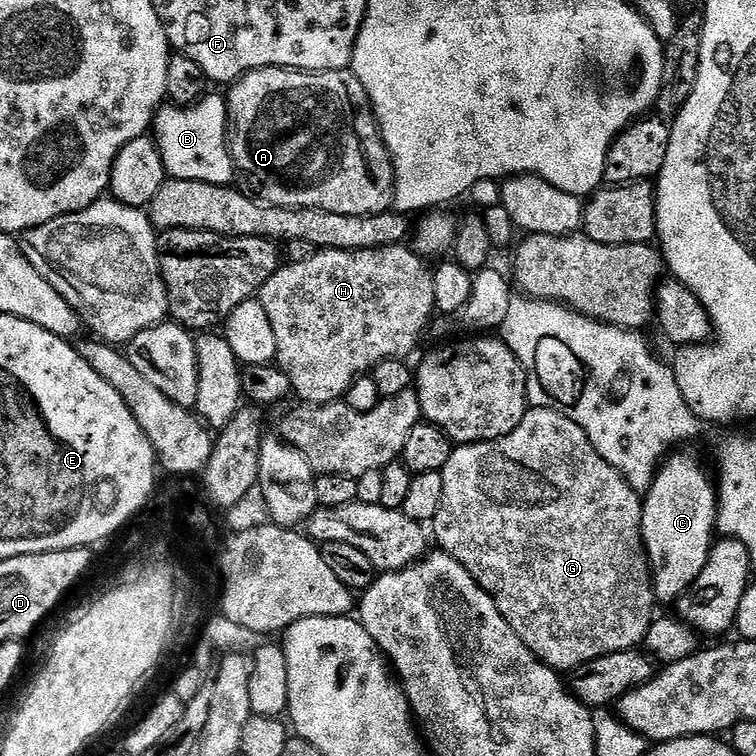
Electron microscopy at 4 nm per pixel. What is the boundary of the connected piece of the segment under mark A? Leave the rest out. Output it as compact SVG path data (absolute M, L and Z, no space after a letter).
M259 68L253 72L248 72L240 77L227 89L226 99L228 102L228 148L232 152L232 161L236 164L236 171L248 185L247 191L253 197L259 198L263 203L272 204L275 208L317 208L318 210L330 210L334 214L354 214L355 216L377 216L379 212L389 211L392 204L392 189L394 187L394 173L392 170L392 155L388 153L387 146L384 145L384 140L380 136L380 126L376 123L376 114L366 90L362 86L362 82L351 70L341 70L339 72L301 72L294 68Z

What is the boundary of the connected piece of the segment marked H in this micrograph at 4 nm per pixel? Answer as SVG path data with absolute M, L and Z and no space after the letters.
M387 244L381 248L368 250L334 250L325 248L316 251L306 262L285 263L273 276L270 282L266 282L260 288L258 299L262 310L270 314L270 326L274 326L274 338L276 339L275 363L284 369L290 378L292 391L305 404L313 406L318 404L335 404L343 401L348 395L350 386L358 377L371 373L376 365L384 360L398 360L411 357L411 352L420 344L424 331L428 328L428 319L436 312L436 299L434 298L433 269L427 268L425 257L419 256L411 247L404 244Z

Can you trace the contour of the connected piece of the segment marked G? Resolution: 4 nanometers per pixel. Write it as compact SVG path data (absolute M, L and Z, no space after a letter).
M529 407L528 413L506 434L497 440L484 440L481 444L462 444L453 447L450 462L442 472L442 506L438 514L430 521L430 532L438 543L439 551L450 554L468 573L490 594L494 606L506 618L506 622L522 638L522 642L537 656L543 664L549 664L561 674L615 652L630 652L643 645L650 630L658 607L656 592L652 589L652 567L648 565L648 555L642 538L642 510L644 502L641 493L635 492L628 479L620 473L590 442L584 428L566 418L560 412L549 408Z

